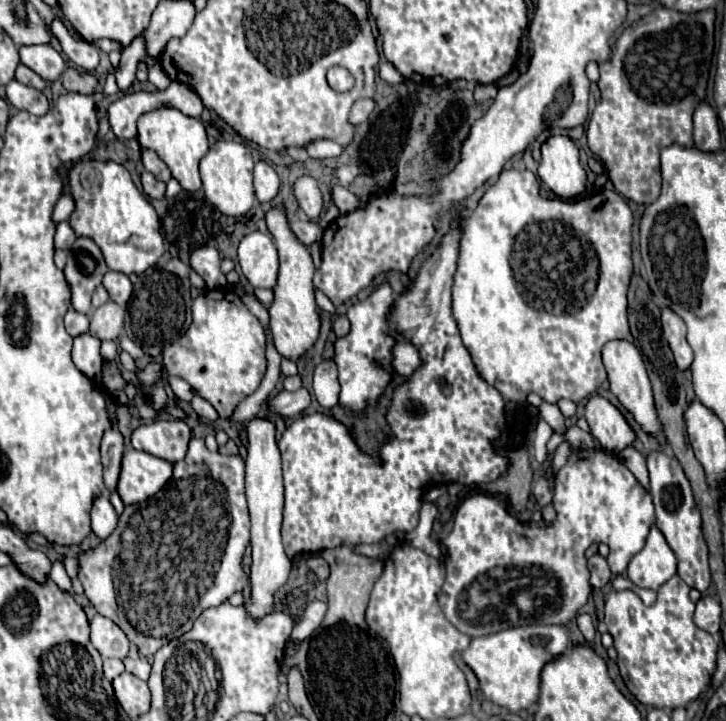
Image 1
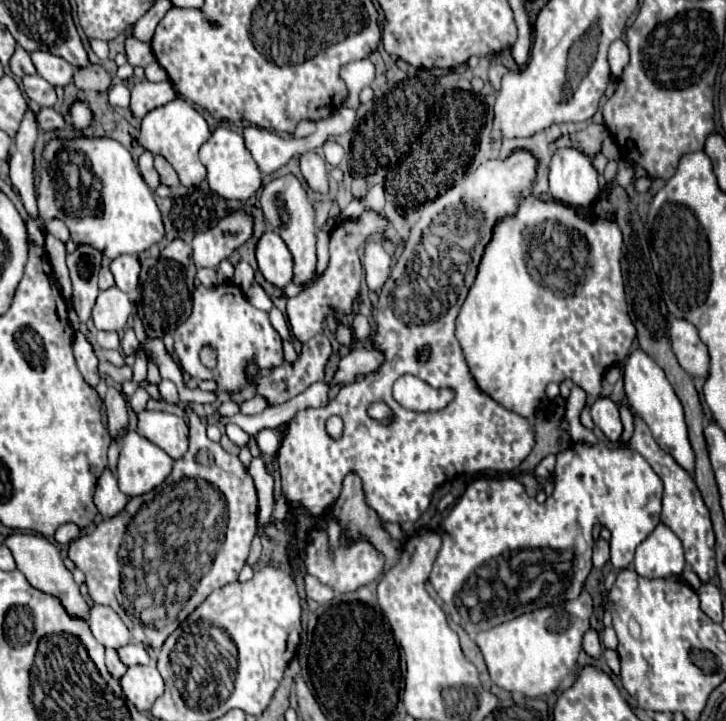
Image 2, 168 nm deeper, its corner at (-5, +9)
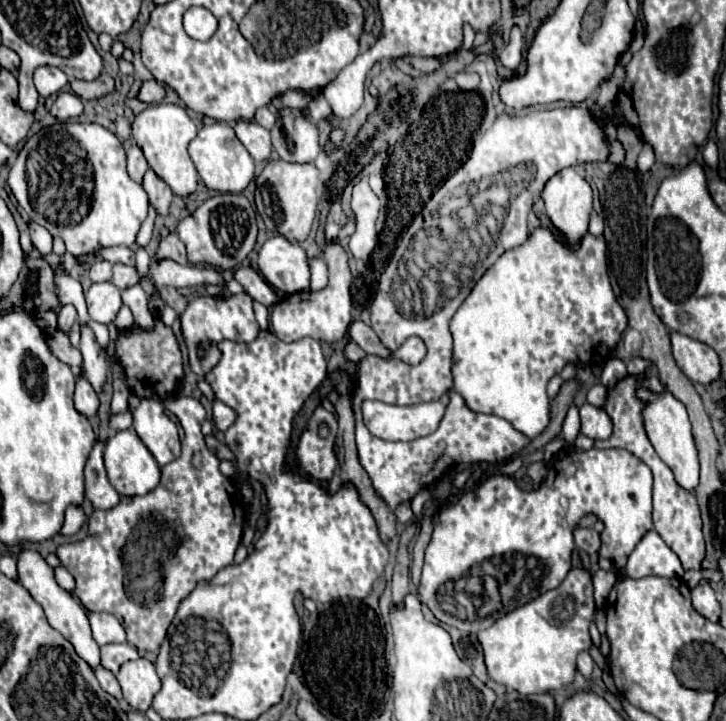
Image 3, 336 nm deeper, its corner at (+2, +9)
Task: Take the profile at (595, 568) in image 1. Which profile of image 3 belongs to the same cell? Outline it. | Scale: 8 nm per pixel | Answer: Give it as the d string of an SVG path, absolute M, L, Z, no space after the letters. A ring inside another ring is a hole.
M577 525L573 531L575 531L573 533L575 535L575 545L579 549L583 549L589 555L595 555L599 551L601 541L599 541L599 533L593 527L581 527L581 525Z

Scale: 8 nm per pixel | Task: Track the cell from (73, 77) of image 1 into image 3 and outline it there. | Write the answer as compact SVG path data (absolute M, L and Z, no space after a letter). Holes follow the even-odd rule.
M101 73L95 81L71 81L71 89L81 97L81 99L99 99L115 89L115 81L111 75Z

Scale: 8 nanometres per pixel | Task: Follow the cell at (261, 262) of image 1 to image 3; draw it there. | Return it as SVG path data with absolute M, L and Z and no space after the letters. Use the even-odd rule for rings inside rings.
M275 235L265 241L259 251L259 269L263 277L279 291L291 295L299 291L309 291L309 257L299 243L291 243L289 239Z

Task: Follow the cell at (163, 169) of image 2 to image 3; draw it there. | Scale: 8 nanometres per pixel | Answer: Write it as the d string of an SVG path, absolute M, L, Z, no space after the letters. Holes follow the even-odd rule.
M151 169L145 173L143 177L143 189L149 195L149 203L155 207L157 215L165 215L169 211L171 199L173 199L173 191L169 189L167 183L163 183Z

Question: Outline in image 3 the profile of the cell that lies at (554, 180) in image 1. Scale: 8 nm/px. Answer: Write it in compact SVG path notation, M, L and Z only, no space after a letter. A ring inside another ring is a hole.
M567 167L547 181L541 197L545 201L545 213L549 215L555 231L561 233L561 237L565 237L565 241L569 241L569 245L577 245L581 241L581 237L587 235L589 215L593 211L593 197L591 197L589 183L577 173L575 167Z

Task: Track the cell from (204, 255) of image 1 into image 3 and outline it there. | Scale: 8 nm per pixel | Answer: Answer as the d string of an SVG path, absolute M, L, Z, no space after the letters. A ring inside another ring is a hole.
M223 193L207 199L197 213L177 225L177 235L187 247L189 263L215 269L235 269L253 251L257 243L255 211L243 193Z

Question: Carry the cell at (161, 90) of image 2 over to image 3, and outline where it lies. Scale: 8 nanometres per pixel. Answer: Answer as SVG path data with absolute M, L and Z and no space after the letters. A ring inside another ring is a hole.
M151 79L151 81L145 81L141 85L141 91L139 91L141 101L145 101L145 103L161 103L163 97L165 97L165 87L159 81Z

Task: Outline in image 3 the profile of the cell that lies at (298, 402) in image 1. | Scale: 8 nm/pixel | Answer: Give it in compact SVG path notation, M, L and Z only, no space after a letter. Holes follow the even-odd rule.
M221 401L213 403L213 421L219 431L227 431L227 427L231 423L235 423L235 417L237 417L235 411L231 407L227 407L225 403L221 403Z

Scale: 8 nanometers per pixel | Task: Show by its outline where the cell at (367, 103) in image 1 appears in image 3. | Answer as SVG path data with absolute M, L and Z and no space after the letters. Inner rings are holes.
M237 121L235 133L255 161L267 161L271 157L271 135L265 127L253 121Z

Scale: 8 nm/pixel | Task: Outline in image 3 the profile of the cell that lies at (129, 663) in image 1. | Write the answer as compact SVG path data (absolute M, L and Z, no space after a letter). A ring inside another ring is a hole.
M113 643L101 647L101 665L113 673L117 673L119 667L131 659L139 659L139 653L129 643Z

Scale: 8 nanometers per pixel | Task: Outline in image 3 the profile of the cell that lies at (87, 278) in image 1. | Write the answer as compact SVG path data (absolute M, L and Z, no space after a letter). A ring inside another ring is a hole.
M63 305L61 311L57 313L57 329L67 333L67 331L71 329L71 325L75 323L75 319L77 319L75 307L73 307L73 305Z

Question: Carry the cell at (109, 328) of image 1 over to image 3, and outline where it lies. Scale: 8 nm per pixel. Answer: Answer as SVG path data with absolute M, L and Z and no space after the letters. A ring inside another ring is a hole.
M91 283L87 291L89 317L99 323L113 323L121 307L121 291L113 283Z

